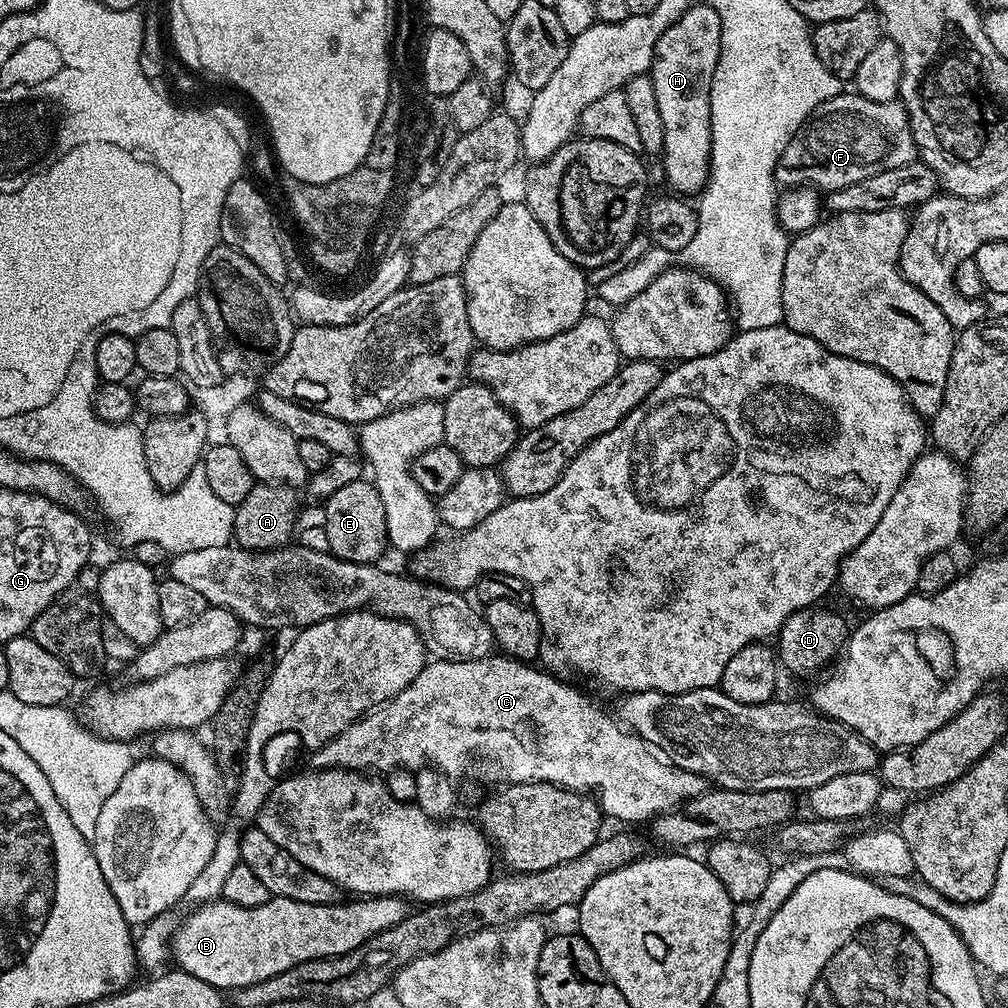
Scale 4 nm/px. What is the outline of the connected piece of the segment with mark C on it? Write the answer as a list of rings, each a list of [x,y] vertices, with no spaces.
[[[493,654],[477,660],[429,659],[418,674],[418,678],[414,678],[414,682],[410,682],[410,686],[406,686],[406,690],[402,690],[402,694],[390,698],[385,704],[379,704],[377,708],[373,708],[365,716],[360,717],[350,726],[346,726],[346,730],[342,730],[342,734],[335,736],[330,743],[323,744],[320,748],[315,749],[311,753],[312,760],[316,763],[313,765],[320,770],[339,768],[349,772],[363,772],[365,774],[387,774],[395,770],[395,768],[407,768],[409,770],[429,768],[440,771],[448,776],[451,781],[456,782],[459,781],[459,776],[466,775],[476,763],[482,761],[492,768],[494,775],[501,776],[504,782],[508,784],[546,782],[571,792],[591,794],[596,803],[599,804],[601,813],[605,817],[613,816],[614,819],[625,820],[628,824],[636,824],[639,820],[651,821],[653,818],[662,815],[663,812],[670,812],[673,808],[692,800],[695,796],[701,796],[706,791],[704,777],[676,767],[675,764],[665,759],[663,755],[653,751],[647,742],[636,735],[635,732],[621,726],[613,717],[612,721],[594,701],[583,696],[578,689],[571,688],[570,685],[563,684],[560,680],[555,680],[552,677],[555,675],[552,675],[549,671],[541,670],[539,667],[536,667],[537,669],[532,667],[536,666],[523,660],[513,660],[511,656],[503,654]]]

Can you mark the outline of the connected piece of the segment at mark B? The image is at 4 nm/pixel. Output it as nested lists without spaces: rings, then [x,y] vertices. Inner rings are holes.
[[[273,896],[262,906],[246,908],[236,907],[223,898],[211,900],[209,904],[195,907],[191,911],[193,913],[176,926],[170,956],[177,969],[200,978],[212,987],[239,990],[266,978],[274,978],[274,974],[282,974],[282,970],[290,970],[290,966],[346,954],[374,938],[374,934],[382,934],[382,930],[398,926],[398,922],[410,914],[409,905],[399,896],[369,896],[356,902],[360,904],[342,903],[311,905]]]

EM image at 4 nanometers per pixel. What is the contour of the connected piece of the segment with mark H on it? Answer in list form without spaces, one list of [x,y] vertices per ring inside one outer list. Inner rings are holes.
[[[693,2],[690,10],[686,10],[686,14],[682,14],[682,18],[678,18],[678,22],[674,22],[674,26],[670,26],[670,30],[666,30],[662,34],[662,38],[658,38],[658,46],[654,46],[654,58],[650,75],[654,82],[654,94],[658,98],[658,110],[662,113],[662,126],[666,129],[666,142],[662,153],[662,161],[664,160],[664,176],[673,184],[675,191],[680,194],[688,194],[684,192],[699,193],[704,185],[708,183],[708,168],[712,164],[712,127],[710,126],[710,90],[712,89],[712,79],[714,78],[714,70],[718,66],[718,58],[720,57],[720,47],[722,46],[722,18],[718,14],[718,10],[712,8],[711,3]]]

